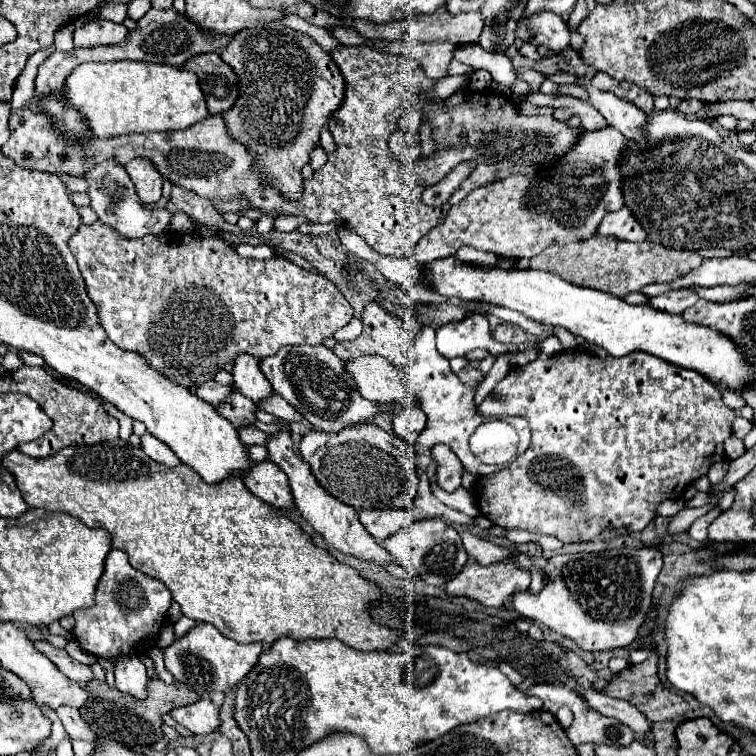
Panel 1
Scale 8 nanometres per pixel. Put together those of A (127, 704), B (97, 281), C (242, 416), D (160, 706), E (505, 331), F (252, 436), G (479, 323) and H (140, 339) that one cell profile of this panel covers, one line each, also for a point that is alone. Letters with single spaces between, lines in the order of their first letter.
A D
B H
C
E
F
G

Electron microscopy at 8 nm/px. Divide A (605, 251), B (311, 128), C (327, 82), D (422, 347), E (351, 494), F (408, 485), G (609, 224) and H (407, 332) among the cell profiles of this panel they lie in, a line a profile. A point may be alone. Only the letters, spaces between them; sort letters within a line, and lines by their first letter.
A
B C
D
E F
G
H

